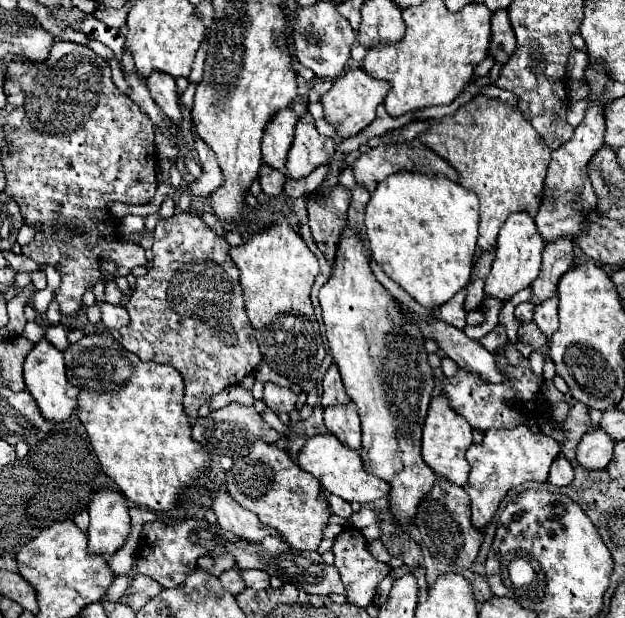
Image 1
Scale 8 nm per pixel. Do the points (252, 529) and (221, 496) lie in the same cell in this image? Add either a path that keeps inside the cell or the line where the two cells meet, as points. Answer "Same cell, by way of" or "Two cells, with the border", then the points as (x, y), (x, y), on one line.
Same cell, by way of (238, 525)

